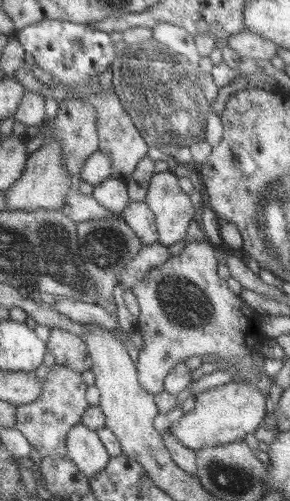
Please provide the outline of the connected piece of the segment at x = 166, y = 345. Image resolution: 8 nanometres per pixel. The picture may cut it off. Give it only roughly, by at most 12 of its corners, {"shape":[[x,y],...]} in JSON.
{"shape":[[206,238],[132,292],[140,384],[199,357],[269,395],[247,344],[262,315],[217,274]]}

